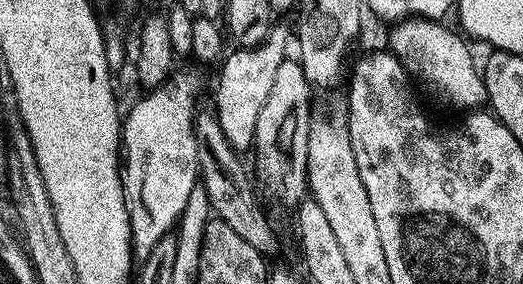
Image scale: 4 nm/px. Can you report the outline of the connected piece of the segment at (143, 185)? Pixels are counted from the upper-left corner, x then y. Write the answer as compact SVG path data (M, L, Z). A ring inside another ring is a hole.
M178 73L168 84L154 89L142 106L128 111L123 122L123 181L129 209L133 248L138 259L147 259L165 237L178 229L191 192L199 185L203 150L194 126L201 78Z

